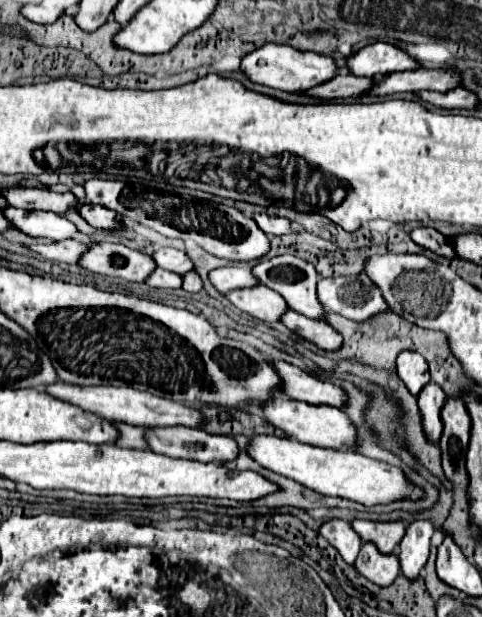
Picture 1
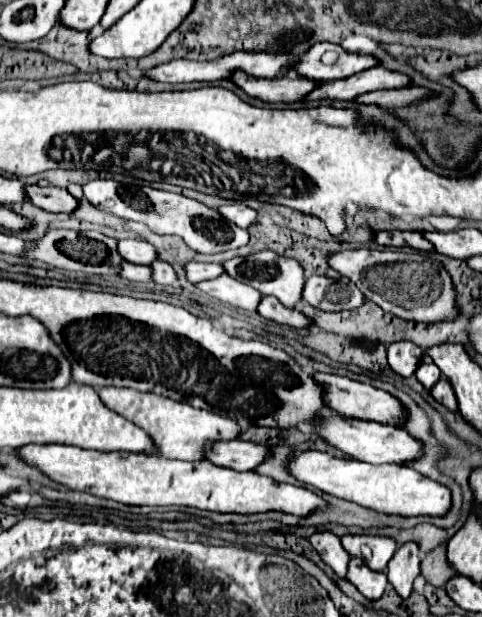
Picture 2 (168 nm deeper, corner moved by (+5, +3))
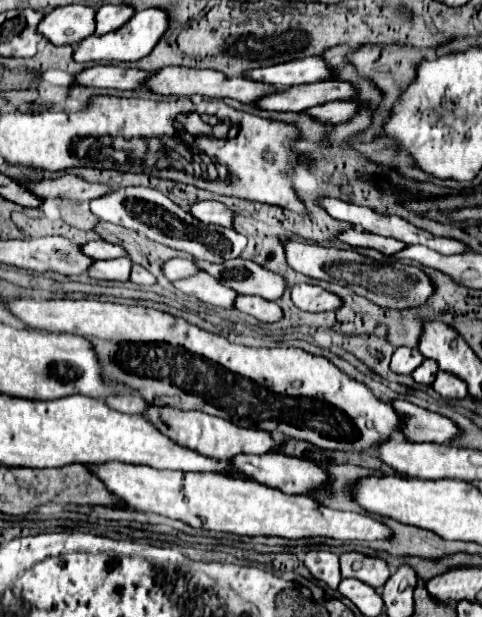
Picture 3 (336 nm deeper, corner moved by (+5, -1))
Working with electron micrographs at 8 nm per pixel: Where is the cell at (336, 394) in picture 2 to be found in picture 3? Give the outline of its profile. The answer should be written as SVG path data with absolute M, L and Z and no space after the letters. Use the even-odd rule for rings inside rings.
M388 400L388 404L396 410L400 432L410 442L438 442L446 444L454 436L458 436L458 428L444 416L414 406L406 400Z

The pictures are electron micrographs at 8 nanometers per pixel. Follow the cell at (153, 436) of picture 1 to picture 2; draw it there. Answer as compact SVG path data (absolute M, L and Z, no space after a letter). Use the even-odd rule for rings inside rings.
M246 440L220 442L220 444L212 444L208 448L210 462L224 466L224 468L238 470L238 472L256 470L256 466L266 462L268 456L270 456L270 446L254 444L254 442L246 442Z

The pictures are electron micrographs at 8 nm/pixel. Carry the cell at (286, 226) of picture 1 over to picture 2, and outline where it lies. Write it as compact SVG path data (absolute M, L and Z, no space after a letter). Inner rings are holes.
M228 204L228 206L222 206L222 208L218 208L218 212L226 218L226 220L230 220L230 222L234 222L234 224L238 224L240 228L248 228L250 224L254 224L256 222L256 210L252 210L252 208L248 208L248 206L244 206L244 204Z

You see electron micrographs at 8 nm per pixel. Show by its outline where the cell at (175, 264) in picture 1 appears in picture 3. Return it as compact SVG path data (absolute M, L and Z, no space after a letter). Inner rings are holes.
M92 240L84 244L84 252L94 260L108 260L108 258L126 258L128 252L118 244L110 244L106 240Z

